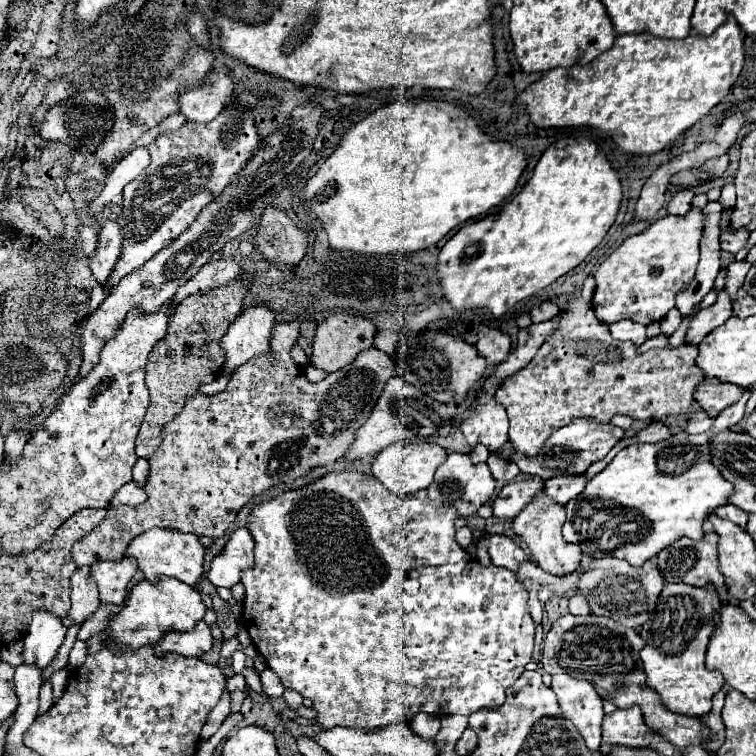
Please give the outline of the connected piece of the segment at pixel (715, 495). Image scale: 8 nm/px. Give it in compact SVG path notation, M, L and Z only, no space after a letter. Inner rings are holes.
M677 432L673 434L669 440L663 440L663 442L657 442L657 444L631 444L627 446L625 450L621 450L613 462L603 470L599 472L595 478L591 478L591 482L585 486L585 490L581 492L581 496L577 496L575 500L571 500L565 508L567 508L567 522L563 524L563 538L571 544L577 544L583 548L583 554L591 556L591 558L603 558L603 556L615 556L615 558L623 558L627 560L631 566L641 566L645 564L649 558L657 556L663 548L671 546L675 540L679 540L681 536L687 536L691 540L697 540L703 536L703 522L707 520L707 516L711 512L715 512L717 506L723 506L727 504L727 498L733 494L733 484L729 484L727 480L721 478L721 474L717 472L717 468L713 468L711 460L709 460L709 436L713 432L705 432L705 434L699 434L699 436L693 436L693 434L687 434L687 432Z

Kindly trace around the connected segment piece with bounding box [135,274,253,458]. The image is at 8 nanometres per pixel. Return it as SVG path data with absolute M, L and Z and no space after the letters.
M249 274L237 276L225 286L213 288L209 292L197 292L185 298L169 318L167 336L157 342L149 354L147 362L147 384L151 392L151 404L143 418L135 452L139 458L149 458L157 452L157 446L163 440L163 426L183 410L185 400L191 398L201 384L213 382L225 362L225 350L221 348L221 338L225 336L229 324L241 314L243 298L247 296L249 284L253 278Z

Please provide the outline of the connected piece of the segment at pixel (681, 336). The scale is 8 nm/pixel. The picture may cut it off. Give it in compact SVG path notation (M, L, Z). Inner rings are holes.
M683 318L683 322L681 322L681 326L679 326L679 330L669 338L669 348L677 348L677 346L681 346L681 344L685 344L685 332L687 332L687 326L689 326L689 322L691 322L691 318Z

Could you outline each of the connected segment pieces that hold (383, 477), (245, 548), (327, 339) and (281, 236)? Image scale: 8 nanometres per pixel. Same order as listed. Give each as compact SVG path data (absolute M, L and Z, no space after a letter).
M391 444L389 448L381 450L373 458L371 472L389 492L393 492L395 496L407 496L407 494L419 492L431 484L433 474L437 470L437 466L445 462L445 456L447 456L447 450L437 444L405 444L405 446Z
M235 528L225 548L209 566L209 582L213 586L231 588L241 580L241 570L253 564L253 536L247 528Z
M331 314L325 322L319 324L315 332L311 364L325 372L337 372L339 368L351 364L359 352L371 348L373 338L375 338L375 324L369 318L349 316L349 314Z
M269 204L269 208L261 212L261 226L255 240L269 262L297 266L307 249L307 236L301 234L303 228L299 228L283 208Z

